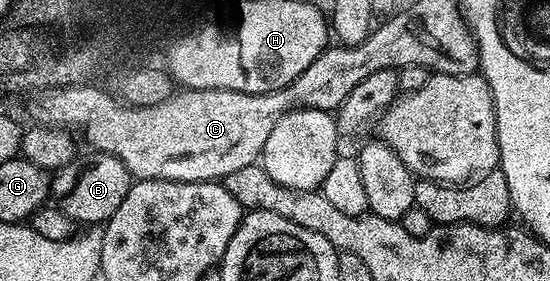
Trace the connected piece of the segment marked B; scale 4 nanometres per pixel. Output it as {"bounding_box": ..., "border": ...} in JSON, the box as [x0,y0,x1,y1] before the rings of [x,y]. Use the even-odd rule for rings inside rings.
{"bounding_box":[50,151,134,227],"border":[[[88,151],[88,154],[73,157],[70,163],[66,163],[61,169],[55,170],[50,177],[50,201],[55,208],[73,221],[84,227],[96,227],[110,219],[114,211],[118,211],[118,206],[122,204],[122,199],[130,191],[134,178],[131,171],[121,163],[117,157],[111,157],[109,153],[99,151]]]}

